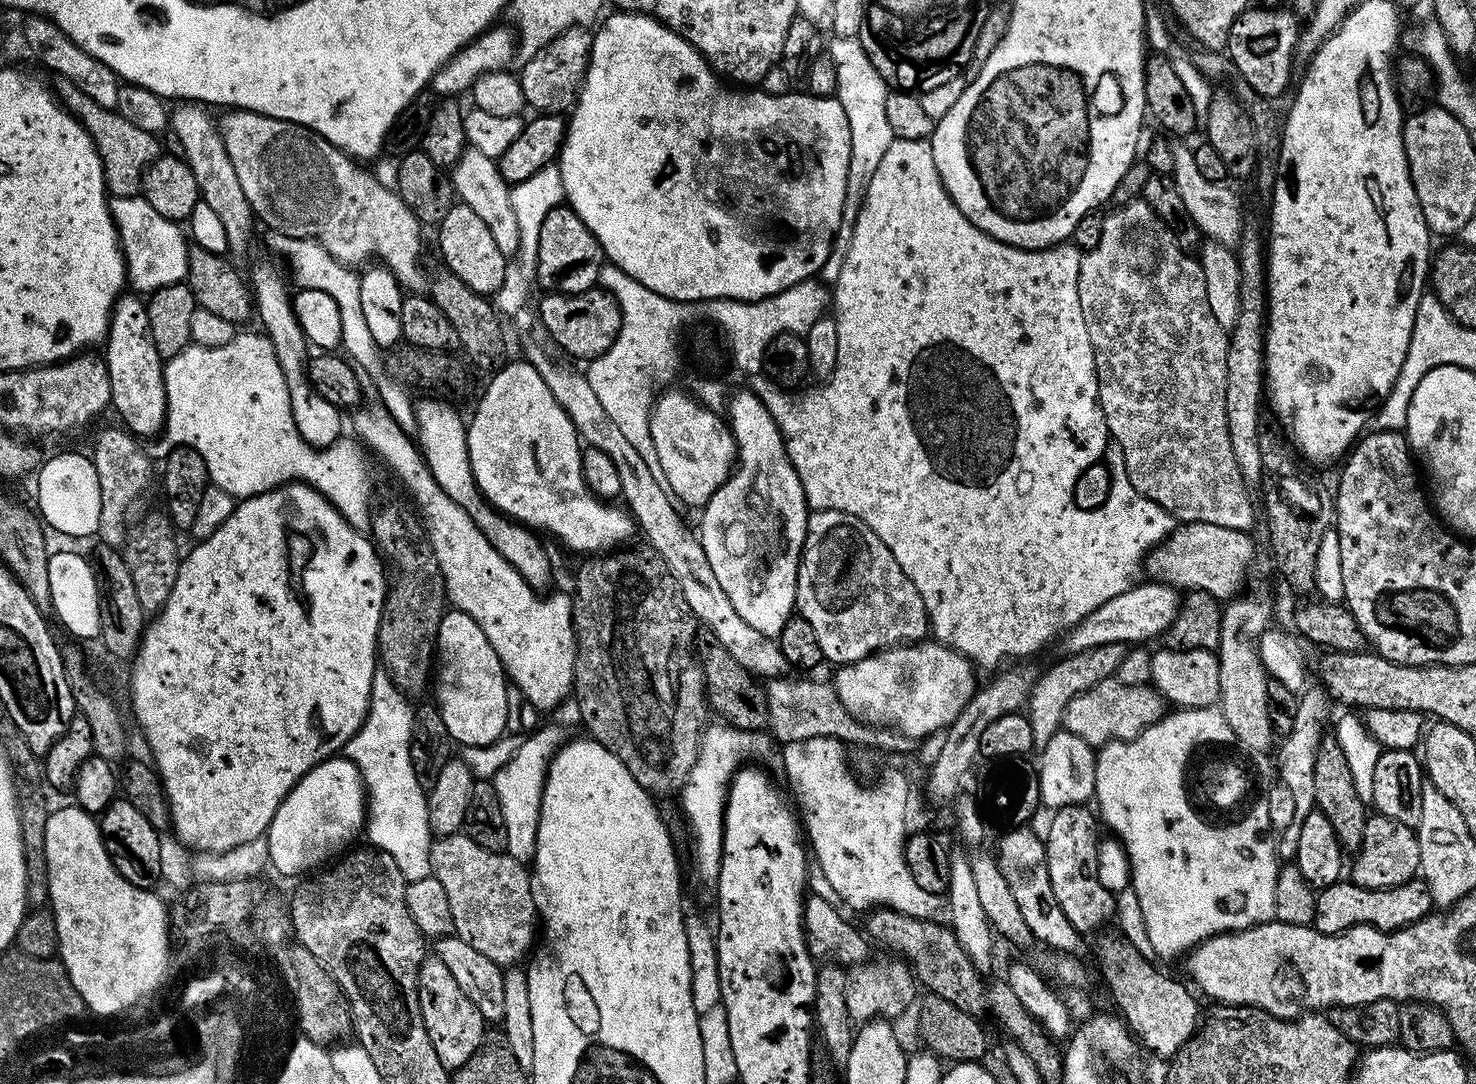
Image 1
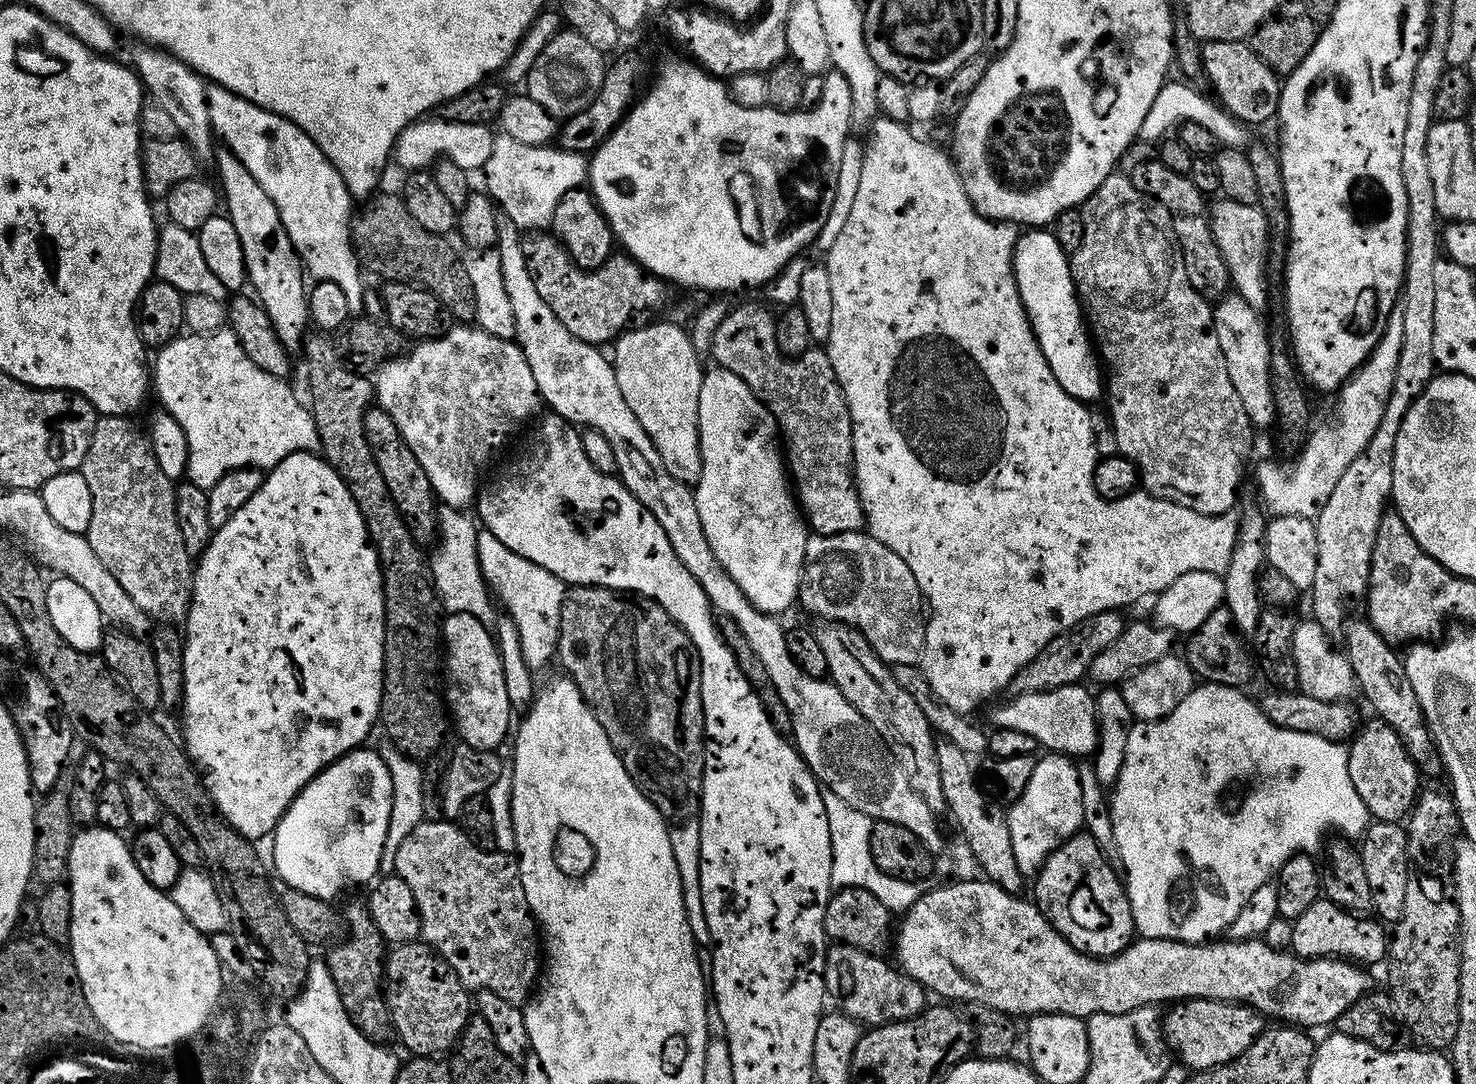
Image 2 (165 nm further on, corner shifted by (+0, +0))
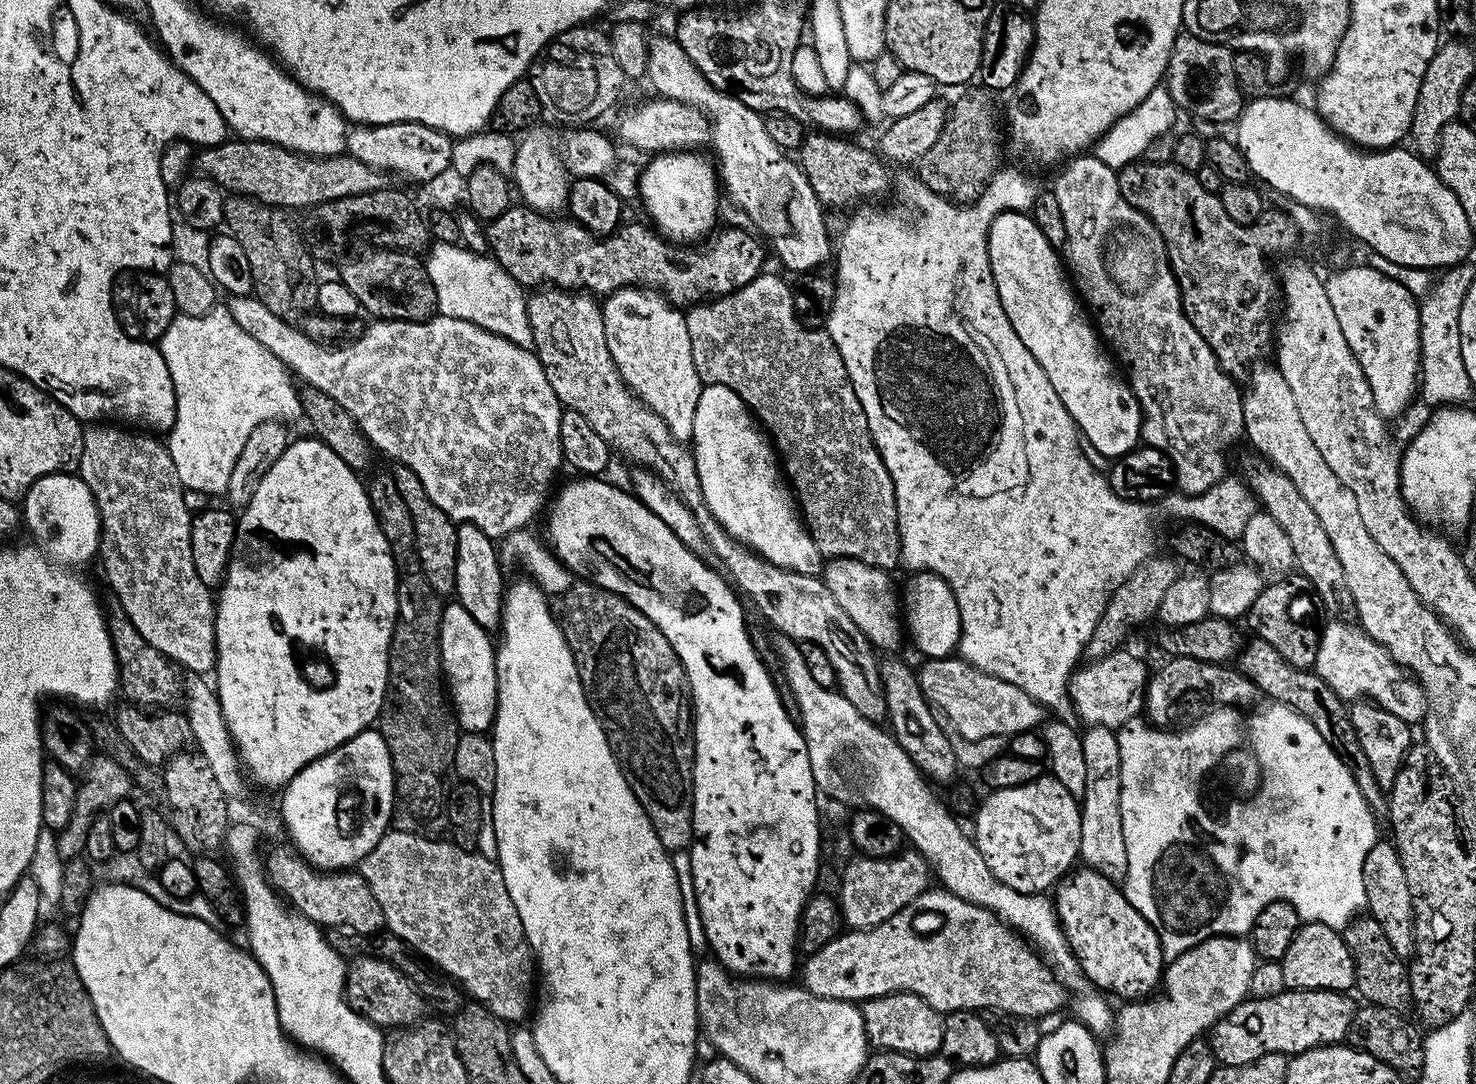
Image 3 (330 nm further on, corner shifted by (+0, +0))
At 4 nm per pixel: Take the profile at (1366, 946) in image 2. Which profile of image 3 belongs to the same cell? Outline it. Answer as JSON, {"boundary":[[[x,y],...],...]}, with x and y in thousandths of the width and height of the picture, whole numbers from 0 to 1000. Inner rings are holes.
{"boundary":[[[881,851],[867,889],[871,912],[904,913],[913,917],[919,907],[919,892],[915,876],[912,873],[910,863],[898,852]]]}

